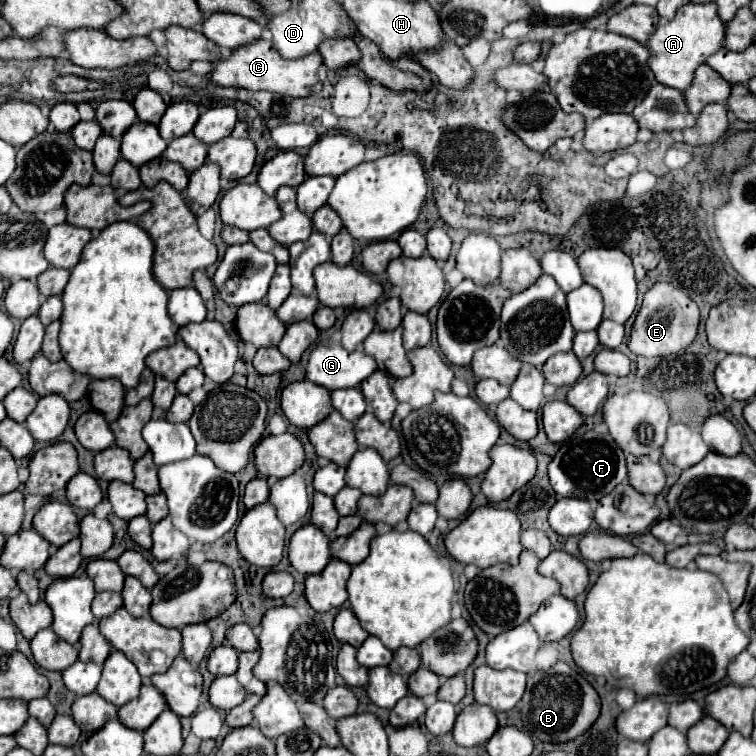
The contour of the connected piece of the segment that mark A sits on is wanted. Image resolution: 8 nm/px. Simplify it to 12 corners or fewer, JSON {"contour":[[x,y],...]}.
{"contour":[[686,4],[648,36],[660,84],[690,86],[722,48],[716,4]]}

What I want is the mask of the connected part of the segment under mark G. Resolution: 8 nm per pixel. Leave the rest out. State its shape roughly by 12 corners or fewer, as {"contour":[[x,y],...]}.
{"contour":[[340,340],[314,346],[306,378],[328,390],[356,388],[376,370]]}

